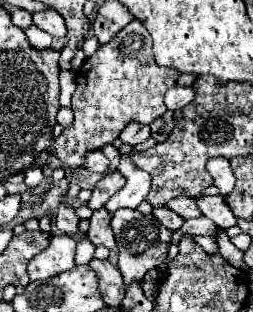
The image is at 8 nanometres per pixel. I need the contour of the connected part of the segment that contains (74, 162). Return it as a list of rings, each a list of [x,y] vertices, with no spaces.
[[[138,19],[128,23],[110,43],[100,45],[98,51],[88,57],[82,69],[76,73],[78,87],[72,97],[74,123],[54,139],[56,157],[64,167],[78,169],[82,167],[88,151],[112,143],[130,121],[152,123],[154,119],[162,117],[166,113],[164,95],[176,85],[178,75],[180,73],[176,73],[176,69],[164,69],[156,65],[152,37],[146,27]]]

